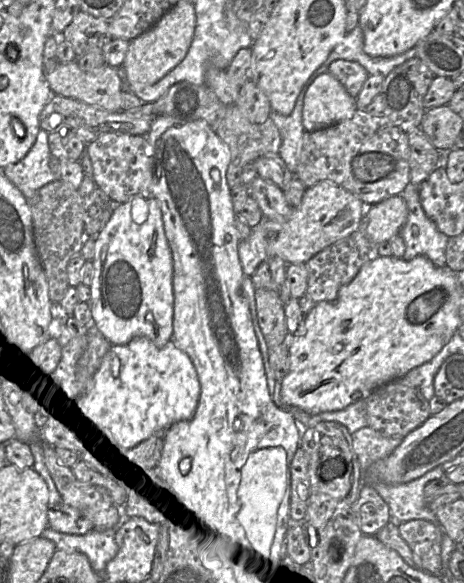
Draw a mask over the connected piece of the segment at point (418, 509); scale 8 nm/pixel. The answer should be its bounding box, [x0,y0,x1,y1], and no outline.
[373,466,444,526]

